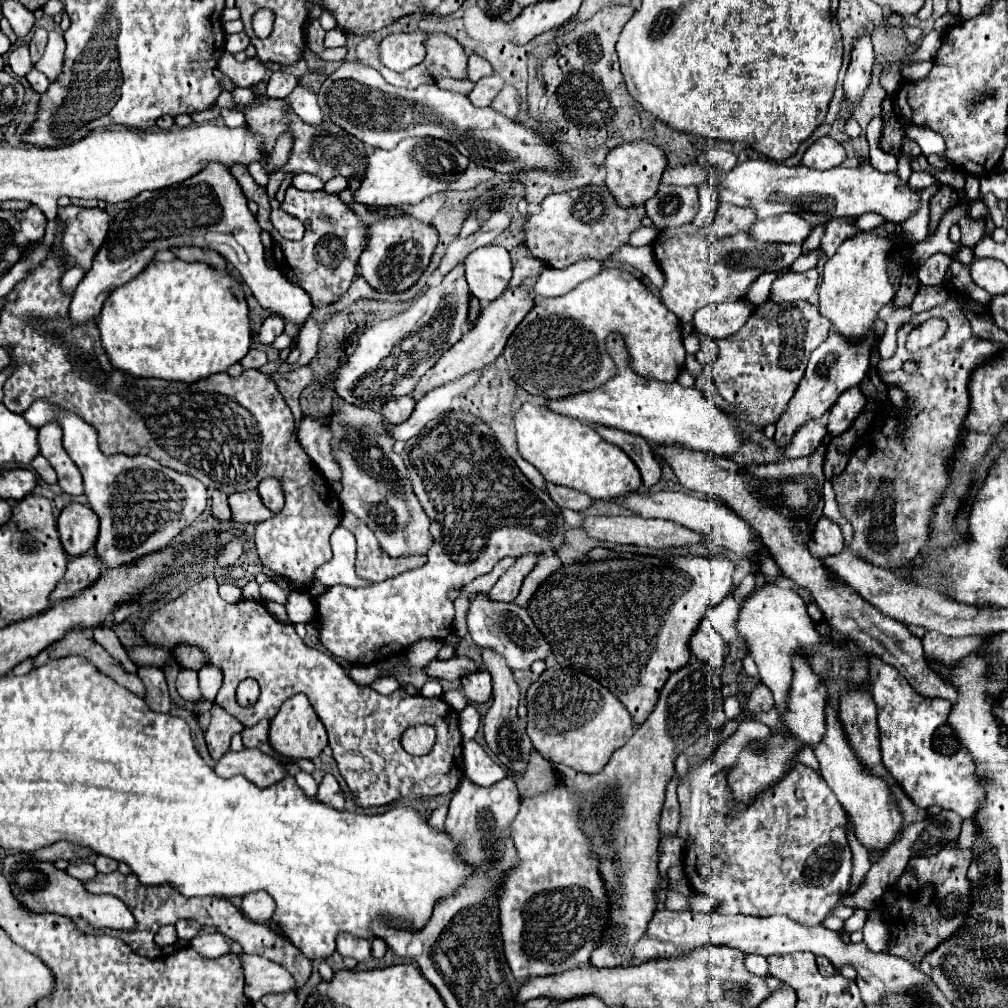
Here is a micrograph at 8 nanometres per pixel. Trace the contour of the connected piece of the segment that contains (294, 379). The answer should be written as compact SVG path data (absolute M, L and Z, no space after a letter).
M301 366L297 370L293 370L291 374L277 374L277 372L273 372L271 378L277 384L279 392L285 396L285 402L293 410L293 416L297 420L297 398L303 392L303 388L307 388L315 380L313 368L311 366Z

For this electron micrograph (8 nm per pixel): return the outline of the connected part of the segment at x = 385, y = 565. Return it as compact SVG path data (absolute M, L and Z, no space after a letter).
M351 512L343 514L341 524L351 530L357 538L357 562L355 562L355 570L357 576L369 582L381 582L387 580L391 576L397 576L409 568L417 568L423 566L427 560L425 556L407 556L407 558L389 558L387 554L381 552L379 542L375 540L373 532L367 528L367 524L363 520L359 520L357 516L353 516Z

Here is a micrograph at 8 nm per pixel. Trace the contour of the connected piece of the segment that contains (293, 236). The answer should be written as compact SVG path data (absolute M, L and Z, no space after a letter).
M282 209L271 211L271 222L287 240L301 240L303 238L303 224L297 218L284 212Z

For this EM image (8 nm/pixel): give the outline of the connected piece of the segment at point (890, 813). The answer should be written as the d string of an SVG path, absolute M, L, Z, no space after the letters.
M837 706L827 708L827 734L823 736L823 742L819 748L815 748L815 756L819 760L821 776L837 796L837 800L843 804L843 808L849 812L849 818L855 826L855 834L859 842L867 850L877 850L875 854L881 856L893 840L899 834L901 826L901 814L895 806L895 798L889 792L889 786L875 776L869 776L869 772L863 768L863 764L855 758L851 746L845 740L845 734L841 730L839 718L837 718Z

